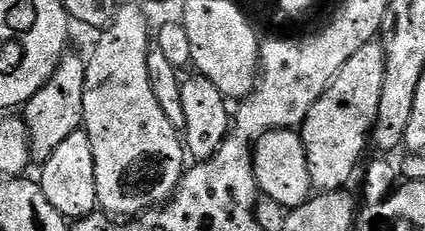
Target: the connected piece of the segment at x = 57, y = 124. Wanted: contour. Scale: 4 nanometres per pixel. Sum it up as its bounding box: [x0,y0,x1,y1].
[25,53,86,164]

